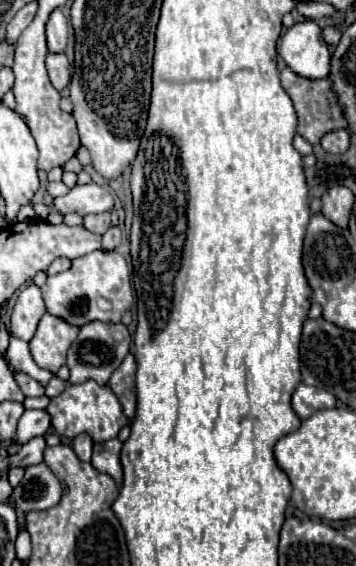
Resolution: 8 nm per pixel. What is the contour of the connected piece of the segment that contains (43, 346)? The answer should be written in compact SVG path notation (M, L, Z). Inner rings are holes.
M46 313L28 343L30 353L42 369L56 375L56 371L66 363L66 351L76 337L78 329L74 329L74 325L66 325L66 321L58 321L58 317Z

